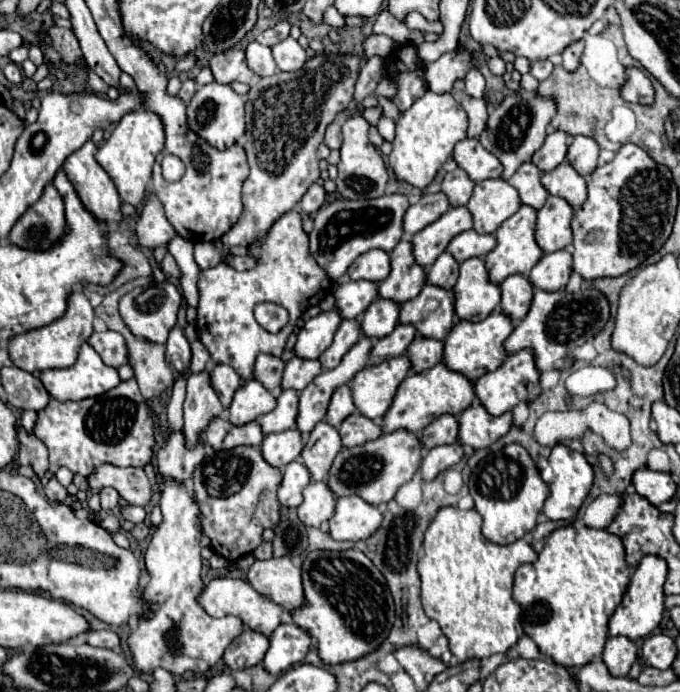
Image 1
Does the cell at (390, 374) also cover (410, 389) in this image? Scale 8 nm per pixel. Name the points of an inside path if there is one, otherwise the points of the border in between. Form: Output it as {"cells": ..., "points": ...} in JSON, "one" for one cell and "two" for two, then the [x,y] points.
{"cells":"two","points":[[379,422],[382,417],[385,417],[386,411],[392,405],[398,387],[411,372]]}

